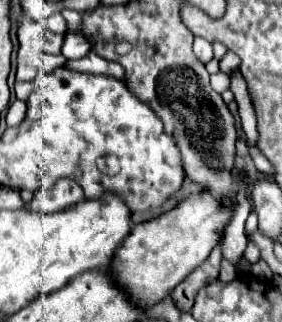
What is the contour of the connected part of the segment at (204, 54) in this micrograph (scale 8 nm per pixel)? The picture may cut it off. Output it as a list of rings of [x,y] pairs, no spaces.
[[[195,37],[195,43],[193,43],[193,51],[195,55],[199,57],[201,63],[207,63],[213,59],[213,49],[211,49],[211,43],[205,41],[203,37]]]

